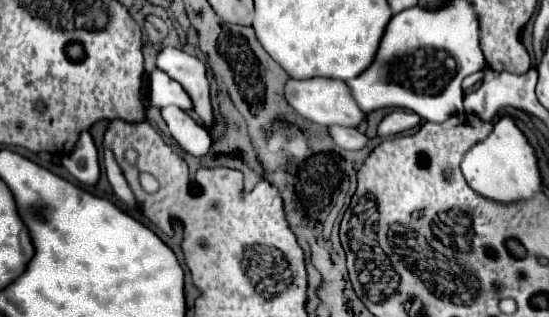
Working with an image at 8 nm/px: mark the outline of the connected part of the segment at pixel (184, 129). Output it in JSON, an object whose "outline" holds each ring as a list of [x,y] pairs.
{"outline":[[[170,105],[162,109],[162,117],[168,123],[172,137],[180,143],[180,147],[186,153],[194,157],[204,157],[210,151],[212,145],[210,133],[200,123],[196,123],[186,111]]]}

